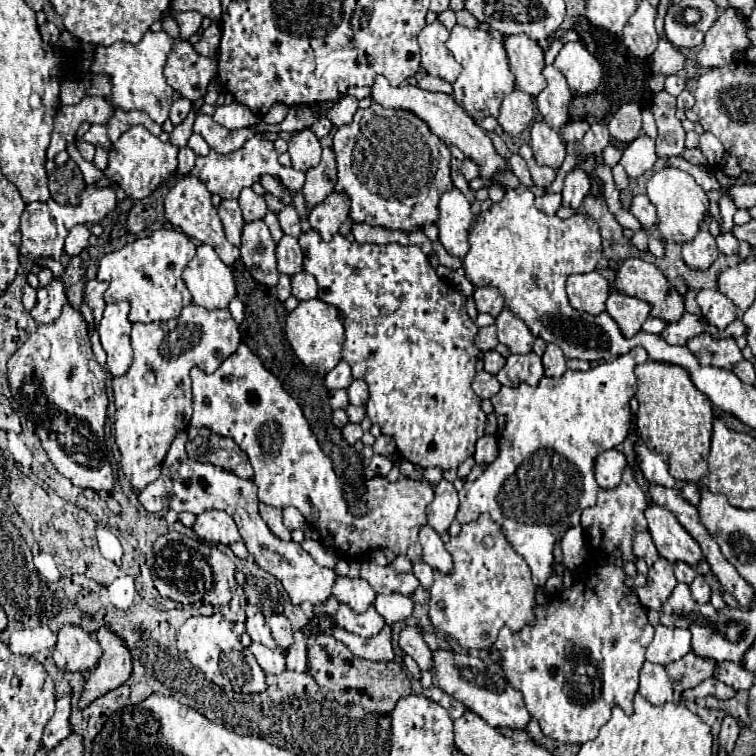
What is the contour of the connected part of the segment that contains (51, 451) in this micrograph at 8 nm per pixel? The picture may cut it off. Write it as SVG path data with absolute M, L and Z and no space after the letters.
M66 303L62 315L44 329L44 333L32 333L28 341L8 361L8 381L12 397L18 403L18 411L36 427L36 435L40 437L44 451L64 477L68 477L76 487L94 489L98 493L112 493L114 473L108 461L104 441L104 423L108 409L106 373L94 359L94 353L90 349L90 337L86 331L84 317L80 311L72 309Z

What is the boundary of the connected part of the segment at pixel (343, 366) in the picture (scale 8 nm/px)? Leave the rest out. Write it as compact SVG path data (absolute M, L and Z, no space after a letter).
M340 361L340 363L324 377L324 381L326 381L326 387L328 387L328 389L346 389L346 387L350 387L350 383L354 381L354 377L352 377L352 373L350 373L350 365L348 365L346 361Z

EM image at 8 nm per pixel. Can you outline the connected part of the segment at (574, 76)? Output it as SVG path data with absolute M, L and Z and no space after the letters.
M580 41L564 43L554 61L554 67L568 79L570 89L578 91L580 95L594 93L600 87L604 75L602 65Z

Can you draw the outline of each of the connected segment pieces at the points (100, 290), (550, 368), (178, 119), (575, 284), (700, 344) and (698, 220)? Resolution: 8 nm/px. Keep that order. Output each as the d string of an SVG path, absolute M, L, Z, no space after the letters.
M92 279L86 283L86 301L94 313L94 319L96 323L102 319L102 311L106 307L106 301L104 301L104 291L106 291L106 283L98 281L98 279Z
M554 343L546 345L542 361L544 361L544 373L546 373L546 377L560 377L568 369L566 367L566 357L564 357L562 349L558 345L554 345Z
M180 97L178 101L174 101L172 103L172 111L170 111L170 121L174 123L174 125L180 125L182 121L184 121L184 117L190 113L190 109L192 109L192 103L188 101L188 99L184 99L184 97Z
M590 271L582 275L570 275L566 291L574 309L590 315L600 315L604 311L604 301L610 293L610 285L606 277L602 277L598 271Z
M708 333L690 339L688 349L700 359L702 365L732 369L738 361L742 361L742 353L734 339L712 339Z
M662 167L648 179L646 193L660 217L660 223L656 227L660 237L666 237L666 241L676 241L676 243L694 239L694 235L702 225L704 213L708 211L708 197L706 197L706 191L694 181L690 173L676 167Z

